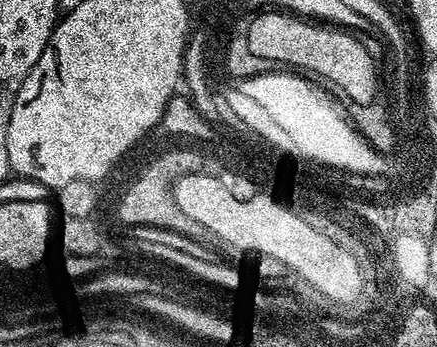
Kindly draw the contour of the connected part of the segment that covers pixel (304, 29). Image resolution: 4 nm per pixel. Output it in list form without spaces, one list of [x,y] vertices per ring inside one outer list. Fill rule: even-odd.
[[[284,16],[261,17],[250,33],[250,43],[253,52],[261,53],[261,56],[292,60],[290,69],[322,76],[327,83],[334,84],[341,91],[342,97],[354,96],[359,100],[370,100],[372,97],[373,69],[369,57],[360,44],[355,44],[348,37],[334,35],[328,26],[308,19],[298,23],[286,20]]]

